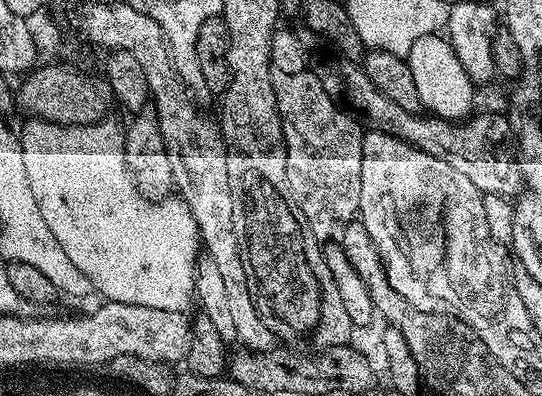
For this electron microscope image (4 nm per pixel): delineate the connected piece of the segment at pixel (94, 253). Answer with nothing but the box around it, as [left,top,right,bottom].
[18,119,202,313]

